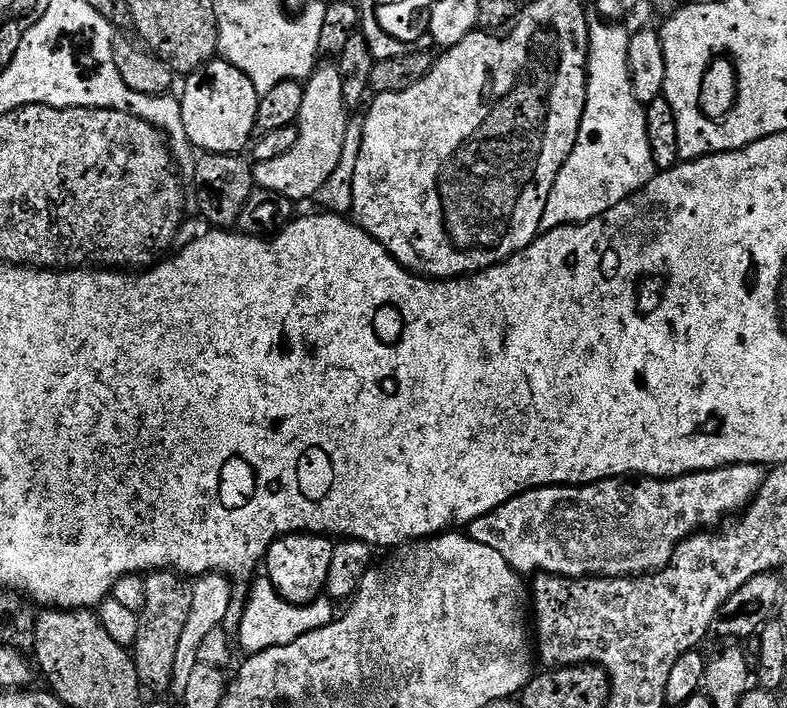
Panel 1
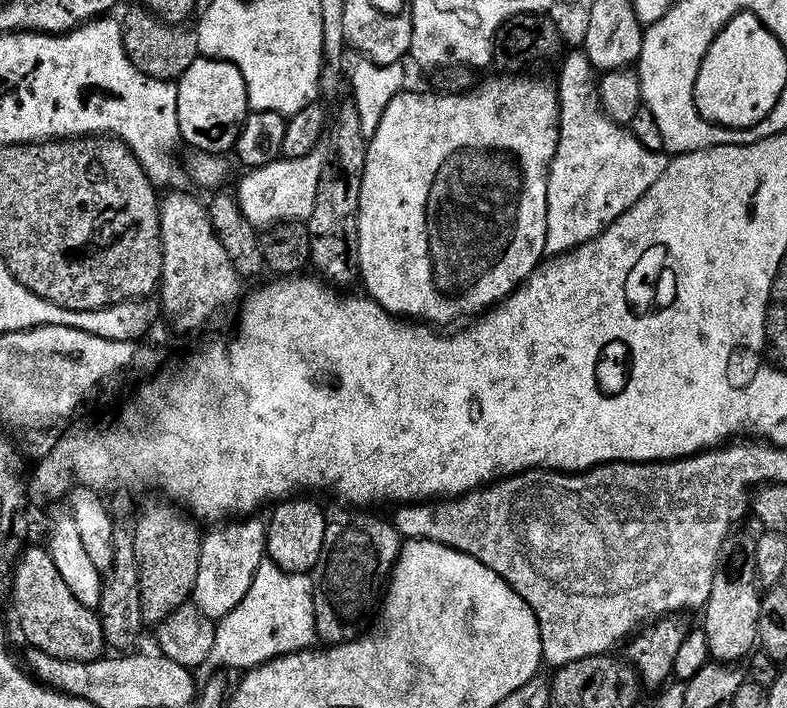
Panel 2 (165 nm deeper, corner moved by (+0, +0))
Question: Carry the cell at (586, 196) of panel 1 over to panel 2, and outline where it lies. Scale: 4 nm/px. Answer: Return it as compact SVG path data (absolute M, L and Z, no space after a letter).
M582 50L565 55L564 69L560 72L558 95L560 97L560 141L556 147L556 157L552 160L552 168L548 171L548 209L546 210L546 253L555 258L564 256L581 248L586 242L596 240L626 210L630 210L662 178L668 169L668 160L656 160L650 149L636 136L628 133L627 127L616 124L605 116L600 107L598 91L598 73L590 58Z

